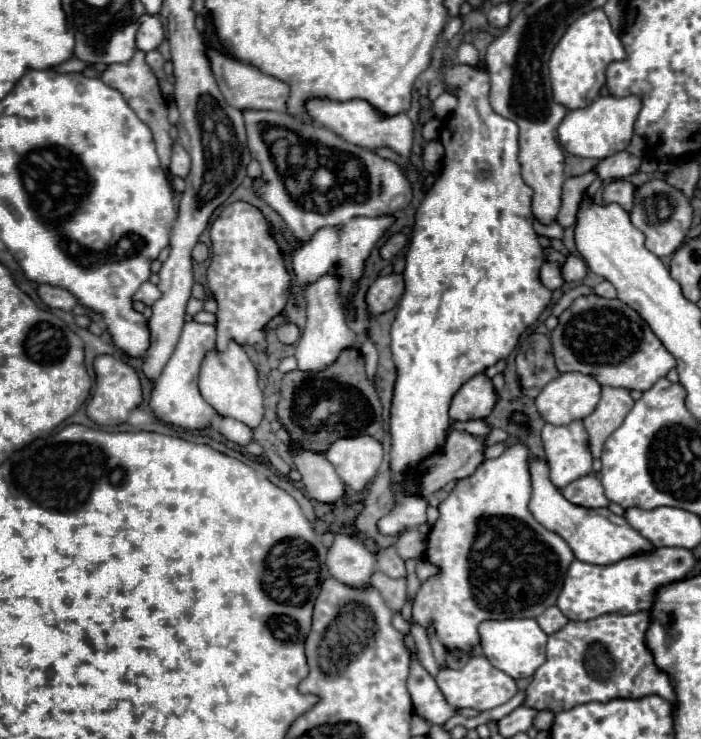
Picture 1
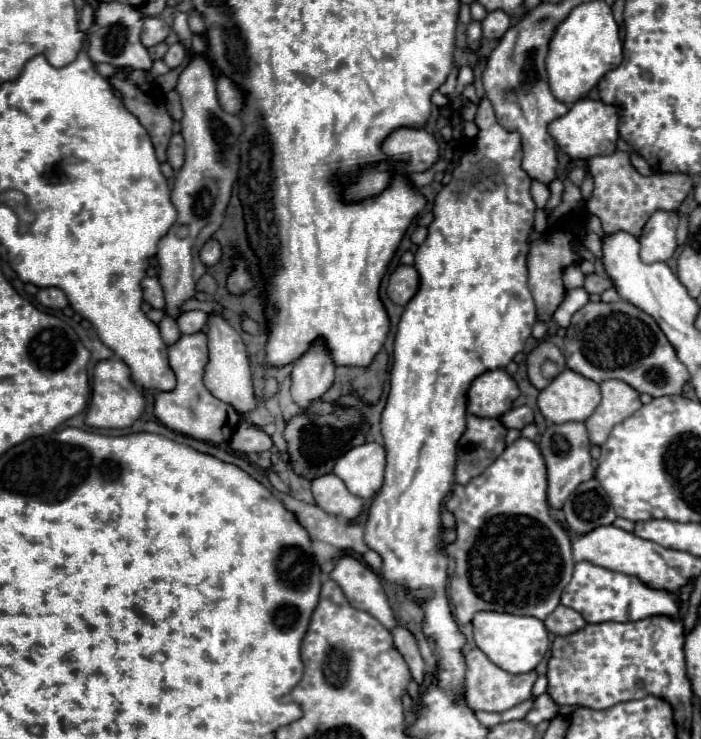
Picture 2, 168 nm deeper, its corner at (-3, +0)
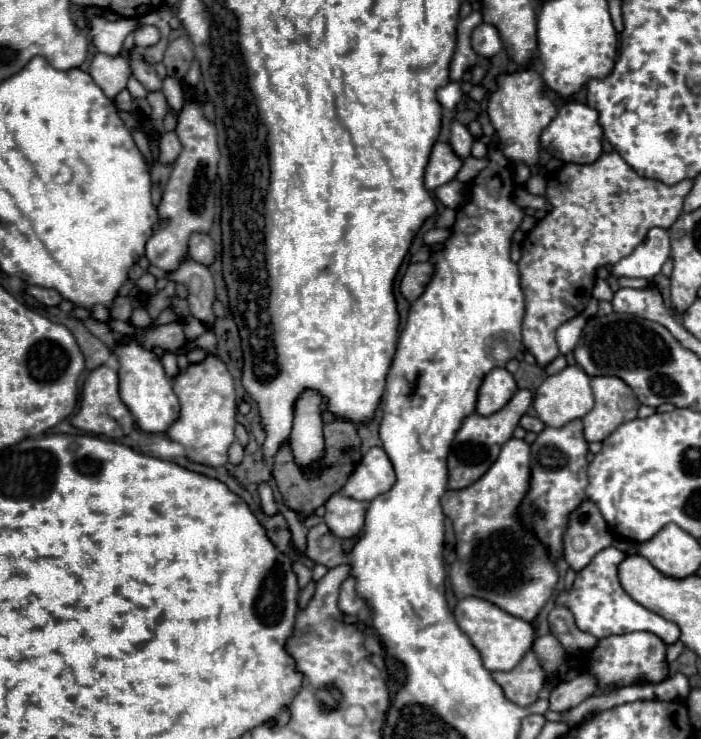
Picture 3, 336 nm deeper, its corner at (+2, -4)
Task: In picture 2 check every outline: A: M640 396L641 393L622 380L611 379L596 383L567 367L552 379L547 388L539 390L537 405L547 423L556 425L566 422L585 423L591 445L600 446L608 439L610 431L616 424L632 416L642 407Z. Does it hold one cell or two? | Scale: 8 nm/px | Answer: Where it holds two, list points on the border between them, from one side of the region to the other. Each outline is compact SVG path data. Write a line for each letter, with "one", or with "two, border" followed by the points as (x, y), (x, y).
A: two, border (599, 383), (600, 401), (585, 422)

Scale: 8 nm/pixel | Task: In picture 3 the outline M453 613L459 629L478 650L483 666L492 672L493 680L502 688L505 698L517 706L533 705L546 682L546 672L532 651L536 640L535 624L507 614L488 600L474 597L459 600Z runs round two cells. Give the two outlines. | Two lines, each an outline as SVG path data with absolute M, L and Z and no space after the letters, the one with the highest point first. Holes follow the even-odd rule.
M474 597L459 600L453 613L459 629L469 637L481 655L483 666L490 672L510 672L533 649L536 640L535 624L507 614L495 607L495 604L488 603L488 600Z
M533 651L527 652L520 664L510 672L493 671L492 677L502 688L505 698L522 707L536 702L546 682L546 672L539 665Z

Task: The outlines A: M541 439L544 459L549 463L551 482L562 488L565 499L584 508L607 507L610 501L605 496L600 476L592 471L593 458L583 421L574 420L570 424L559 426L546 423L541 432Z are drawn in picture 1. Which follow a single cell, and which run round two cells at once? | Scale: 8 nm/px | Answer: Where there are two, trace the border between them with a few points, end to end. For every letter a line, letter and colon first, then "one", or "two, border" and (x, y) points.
A: two, border (592, 472), (577, 477), (562, 488)

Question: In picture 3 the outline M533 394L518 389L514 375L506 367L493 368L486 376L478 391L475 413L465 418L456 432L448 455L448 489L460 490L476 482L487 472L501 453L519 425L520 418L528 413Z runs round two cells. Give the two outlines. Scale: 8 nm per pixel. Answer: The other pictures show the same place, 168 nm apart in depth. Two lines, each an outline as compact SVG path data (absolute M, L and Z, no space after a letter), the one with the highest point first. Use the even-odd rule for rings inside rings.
M506 367L493 368L481 383L475 413L481 416L495 414L511 401L517 389L514 375Z
M517 389L516 394L511 397L511 401L505 407L491 414L491 416L481 416L473 413L465 418L462 426L456 432L455 438L450 446L448 455L448 489L460 490L476 482L487 472L501 453L501 448L505 445L519 425L520 418L528 413L532 405L533 394L526 389Z

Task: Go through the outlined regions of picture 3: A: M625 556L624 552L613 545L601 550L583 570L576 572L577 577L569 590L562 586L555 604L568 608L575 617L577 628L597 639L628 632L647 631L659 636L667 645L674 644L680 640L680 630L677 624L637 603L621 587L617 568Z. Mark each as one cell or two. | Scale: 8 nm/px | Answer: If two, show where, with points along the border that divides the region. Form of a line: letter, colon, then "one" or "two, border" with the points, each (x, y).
A: one

